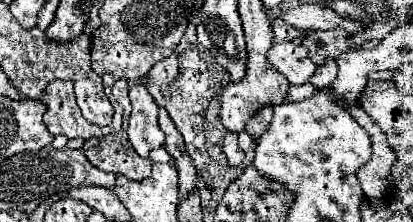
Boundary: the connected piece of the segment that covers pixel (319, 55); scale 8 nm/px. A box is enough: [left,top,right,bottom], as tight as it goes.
[303,28,349,64]

